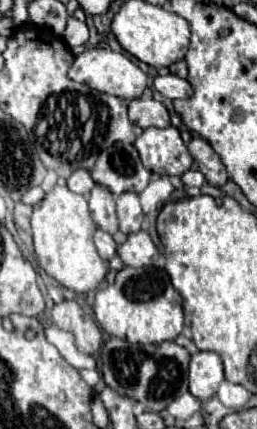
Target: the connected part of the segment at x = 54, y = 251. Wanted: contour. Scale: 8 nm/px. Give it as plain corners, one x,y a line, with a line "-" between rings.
55,186
39,204
33,206
31,214
37,264
61,286
79,294
95,290
107,274
107,264
93,244
93,232
97,226
89,214
87,203
89,207
89,196
75,194
67,186

